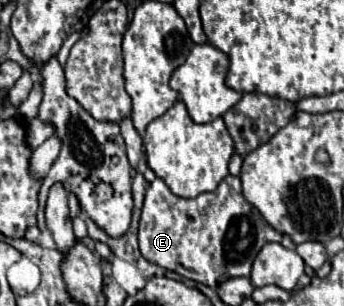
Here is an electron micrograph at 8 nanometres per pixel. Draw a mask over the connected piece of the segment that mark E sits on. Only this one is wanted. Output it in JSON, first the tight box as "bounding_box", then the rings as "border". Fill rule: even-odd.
{"bounding_box":[139,175,281,289],"border":[[[227,175],[215,191],[195,199],[173,195],[165,181],[157,177],[145,193],[139,233],[141,255],[147,261],[213,289],[225,279],[249,277],[259,249],[269,241],[281,241],[281,233],[245,201],[241,179],[235,175]]]}

